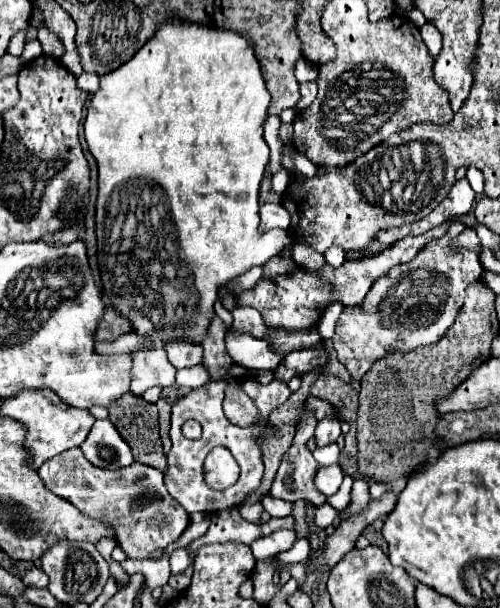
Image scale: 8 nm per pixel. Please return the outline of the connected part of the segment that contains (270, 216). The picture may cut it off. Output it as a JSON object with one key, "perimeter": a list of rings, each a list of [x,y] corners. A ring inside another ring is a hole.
{"perimeter":[[[264,203],[260,207],[260,231],[266,233],[270,229],[288,229],[290,215],[280,203]]]}

